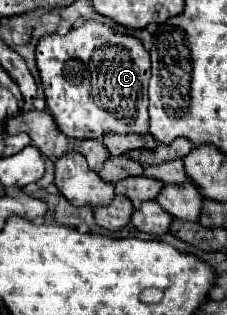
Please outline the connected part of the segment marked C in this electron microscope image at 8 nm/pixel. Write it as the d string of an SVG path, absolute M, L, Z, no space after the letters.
M84 21L80 27L70 29L70 33L64 35L64 37L60 37L60 35L56 35L56 33L42 37L40 43L38 43L38 47L36 47L36 67L38 67L38 71L40 71L40 81L42 81L42 87L44 87L48 111L52 113L52 117L54 117L54 121L56 121L56 127L58 127L66 137L72 137L72 139L100 139L100 137L106 135L106 133L118 133L118 135L128 135L128 133L144 135L144 133L148 133L150 55L148 55L148 51L144 49L144 45L142 45L136 37L132 37L132 35L122 35L122 33L114 31L112 27L108 27L108 25L104 25L104 23L98 23L98 21Z

